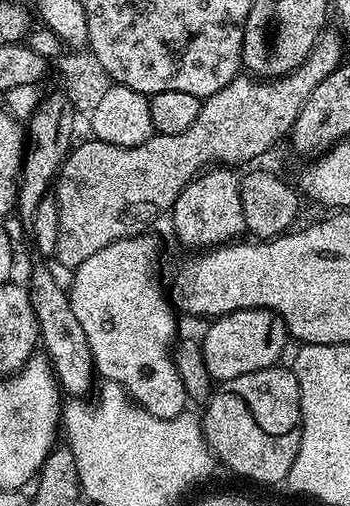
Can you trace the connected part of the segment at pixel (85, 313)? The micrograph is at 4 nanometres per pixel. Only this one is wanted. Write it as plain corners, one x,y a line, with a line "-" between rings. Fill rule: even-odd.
152,232
106,244
71,271
72,287
66,293
74,317
86,332
97,375
120,384
146,412
170,418
185,413
190,399
174,361
177,315
156,275
159,258
160,242

